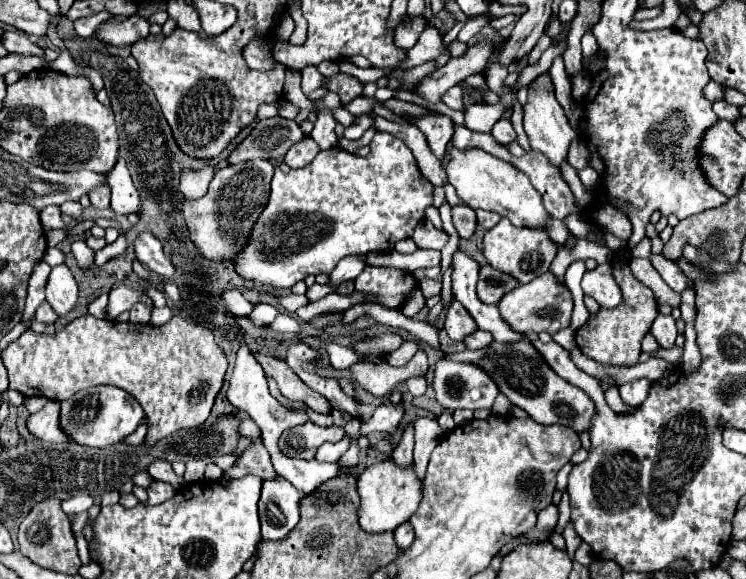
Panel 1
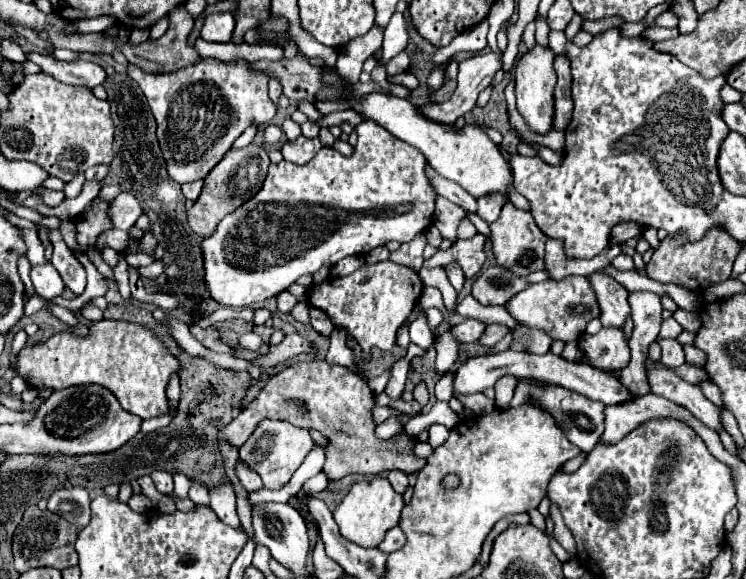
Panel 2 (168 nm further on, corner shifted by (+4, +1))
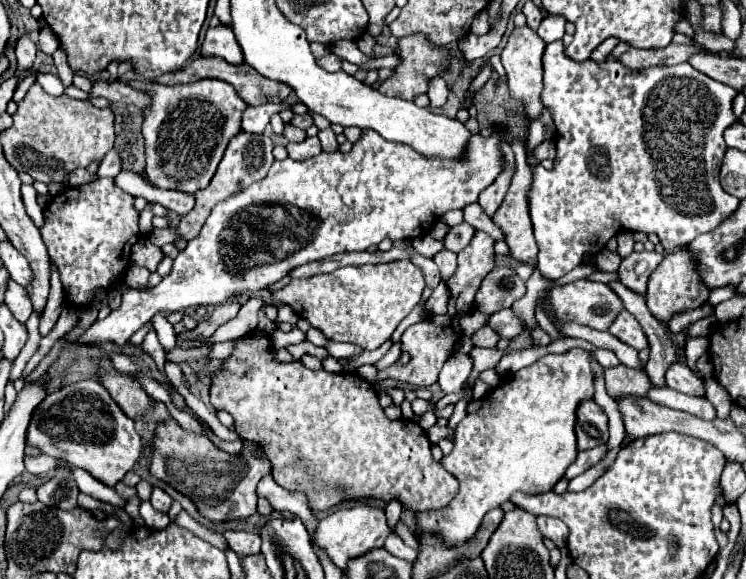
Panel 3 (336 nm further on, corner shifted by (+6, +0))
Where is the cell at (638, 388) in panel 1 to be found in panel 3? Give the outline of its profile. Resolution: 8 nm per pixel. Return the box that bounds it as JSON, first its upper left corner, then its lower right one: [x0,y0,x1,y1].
[620,252,664,296]

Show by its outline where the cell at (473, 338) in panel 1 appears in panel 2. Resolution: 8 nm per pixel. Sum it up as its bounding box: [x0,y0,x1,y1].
[480,323,510,347]

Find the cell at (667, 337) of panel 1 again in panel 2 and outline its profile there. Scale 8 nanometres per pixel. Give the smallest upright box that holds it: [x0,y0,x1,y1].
[660,339,686,369]

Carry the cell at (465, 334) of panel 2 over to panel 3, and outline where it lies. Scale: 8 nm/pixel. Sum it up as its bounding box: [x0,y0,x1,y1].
[472,326,500,348]

